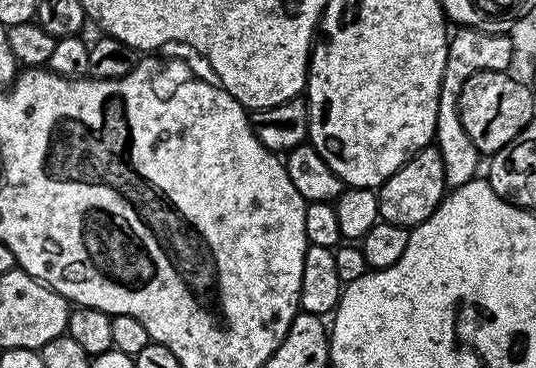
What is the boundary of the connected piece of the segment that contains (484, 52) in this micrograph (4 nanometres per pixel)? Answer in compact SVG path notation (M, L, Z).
M459 27L450 34L447 43L447 58L445 59L445 71L441 75L441 91L437 103L437 127L435 128L434 144L441 151L441 163L445 163L445 179L448 186L458 187L476 180L481 154L469 139L465 127L461 127L461 115L459 114L459 96L461 87L469 75L480 73L486 69L498 69L507 71L511 65L511 57L514 55L516 42L510 36L501 33L486 33L480 29L468 29Z

